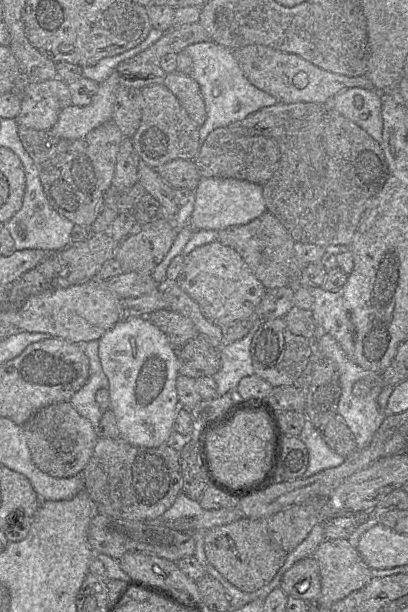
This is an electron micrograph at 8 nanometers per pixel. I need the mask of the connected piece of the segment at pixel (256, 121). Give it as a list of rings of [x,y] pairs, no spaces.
[[[277,103],[231,123],[227,129],[243,136],[265,136],[276,141],[280,158],[273,176],[263,185],[263,197],[267,211],[284,225],[295,242],[322,247],[351,244],[369,202],[389,176],[379,142],[330,105],[318,103]]]

